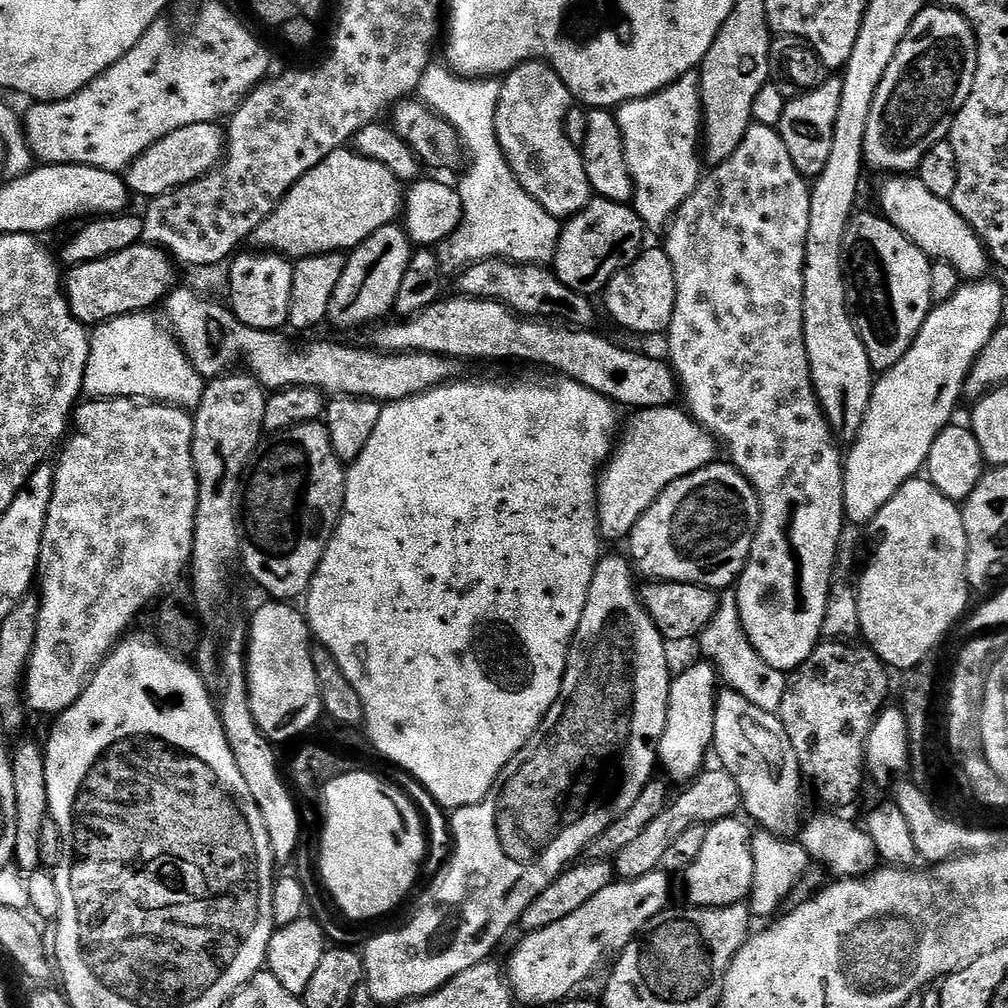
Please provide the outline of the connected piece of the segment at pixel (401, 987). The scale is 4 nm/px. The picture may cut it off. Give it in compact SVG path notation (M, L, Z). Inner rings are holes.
M601 555L596 563L596 573L590 582L590 594L586 598L586 610L582 610L582 622L578 622L578 630L572 639L572 645L568 651L568 668L564 672L564 681L560 697L550 706L546 718L541 722L540 728L528 741L523 750L518 753L502 770L498 781L499 790L493 791L480 804L471 804L465 808L455 809L452 816L452 836L456 839L456 849L452 852L452 861L448 868L444 868L432 880L432 888L428 888L420 896L420 905L412 916L409 924L396 928L393 932L384 932L376 936L365 948L362 948L364 958L364 973L368 983L368 998L373 1005L376 1004L400 1004L407 1005L410 1000L417 1000L419 996L429 996L437 992L446 982L458 978L462 970L470 970L470 966L478 966L483 960L489 959L492 951L500 944L500 939L513 928L519 925L522 914L554 878L563 874L577 859L576 856L585 851L588 843L598 834L602 834L618 819L634 802L638 802L638 794L647 786L648 781L653 779L655 768L658 768L658 745L662 734L666 730L666 718L668 717L668 695L672 685L673 669L668 669L668 648L664 635L658 630L652 615L644 609L638 591L637 577L634 575L633 565L627 555L608 556Z

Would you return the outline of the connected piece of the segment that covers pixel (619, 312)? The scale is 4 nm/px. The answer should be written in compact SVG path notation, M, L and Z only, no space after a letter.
M663 247L651 248L641 252L633 264L613 274L602 293L602 301L608 307L609 314L622 327L629 328L632 332L664 334L670 326L676 305L676 275Z

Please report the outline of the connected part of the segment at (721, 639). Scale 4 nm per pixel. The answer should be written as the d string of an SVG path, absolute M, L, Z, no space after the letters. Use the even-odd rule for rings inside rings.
M724 601L717 607L715 617L707 627L700 632L698 637L700 650L719 672L721 679L731 691L742 694L748 702L754 703L759 709L777 713L780 709L782 697L785 693L787 675L769 666L765 659L761 658L745 632L741 624L741 615L735 601Z

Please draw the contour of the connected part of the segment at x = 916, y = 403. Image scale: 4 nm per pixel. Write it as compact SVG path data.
M988 279L961 283L954 298L935 305L902 362L873 383L862 430L851 440L852 449L844 456L847 523L871 525L900 487L925 471L934 438L953 423L952 415L960 404L960 395L965 395L974 362L1002 327L1004 288Z

